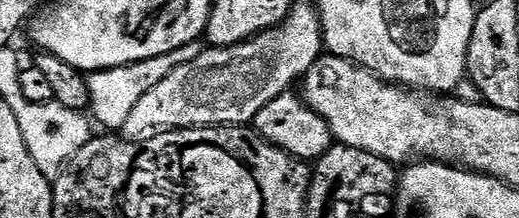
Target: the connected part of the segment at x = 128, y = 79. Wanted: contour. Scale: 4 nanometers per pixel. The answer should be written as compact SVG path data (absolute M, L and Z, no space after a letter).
M196 40L176 51L168 51L168 55L156 55L152 59L134 61L130 65L121 65L115 69L100 69L91 72L86 77L86 83L90 92L89 112L92 114L93 120L97 124L99 121L104 127L103 130L121 130L128 115L132 115L132 107L136 107L136 103L140 103L140 99L144 99L144 95L148 95L148 91L152 91L152 87L156 87L156 83L160 83L160 79L164 79L169 73L176 71L176 67L180 67L180 63L192 63L192 59L196 59L196 55L200 55L203 48L203 42Z

